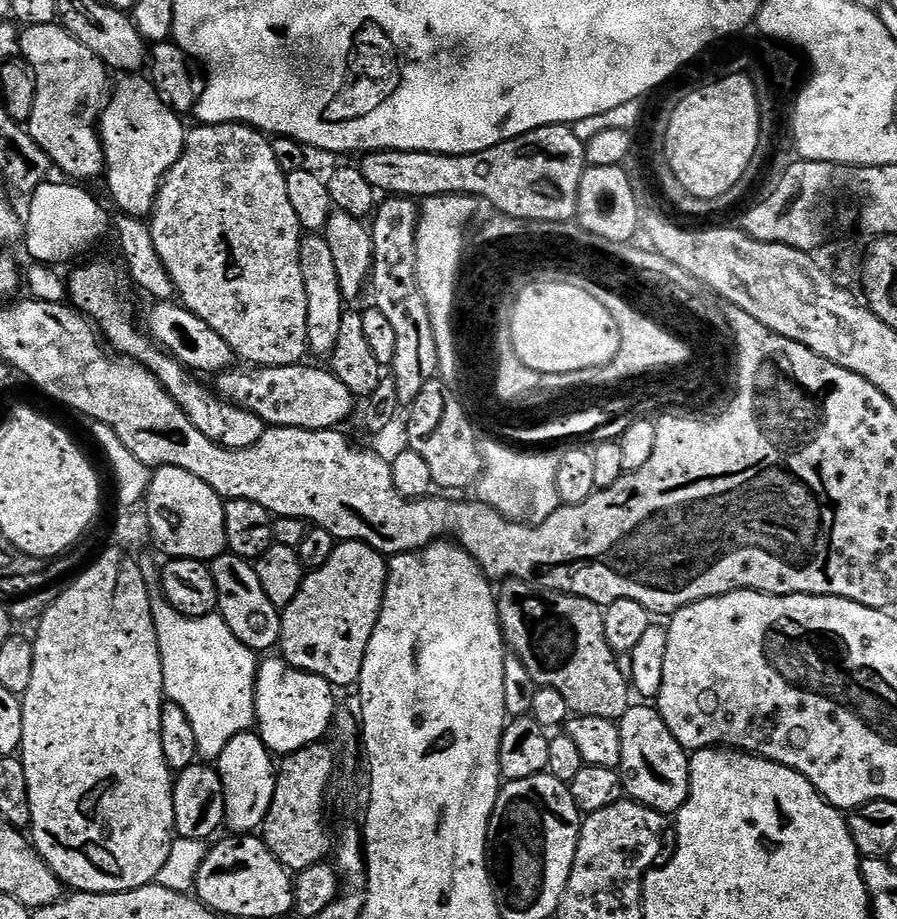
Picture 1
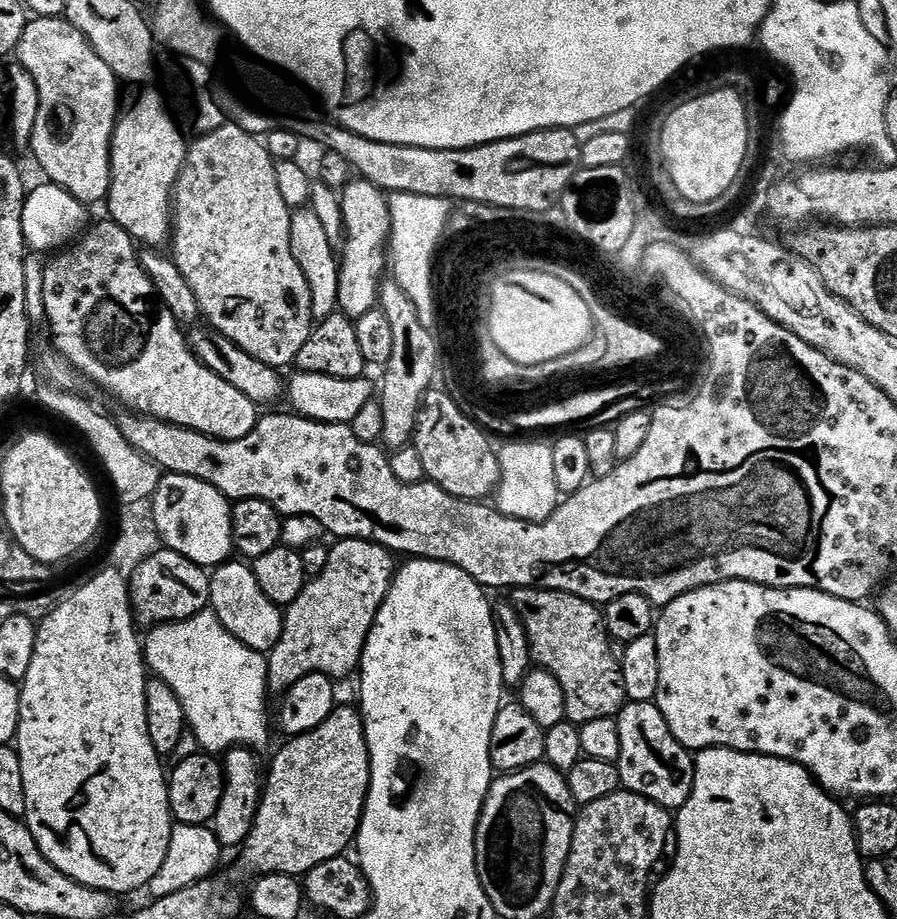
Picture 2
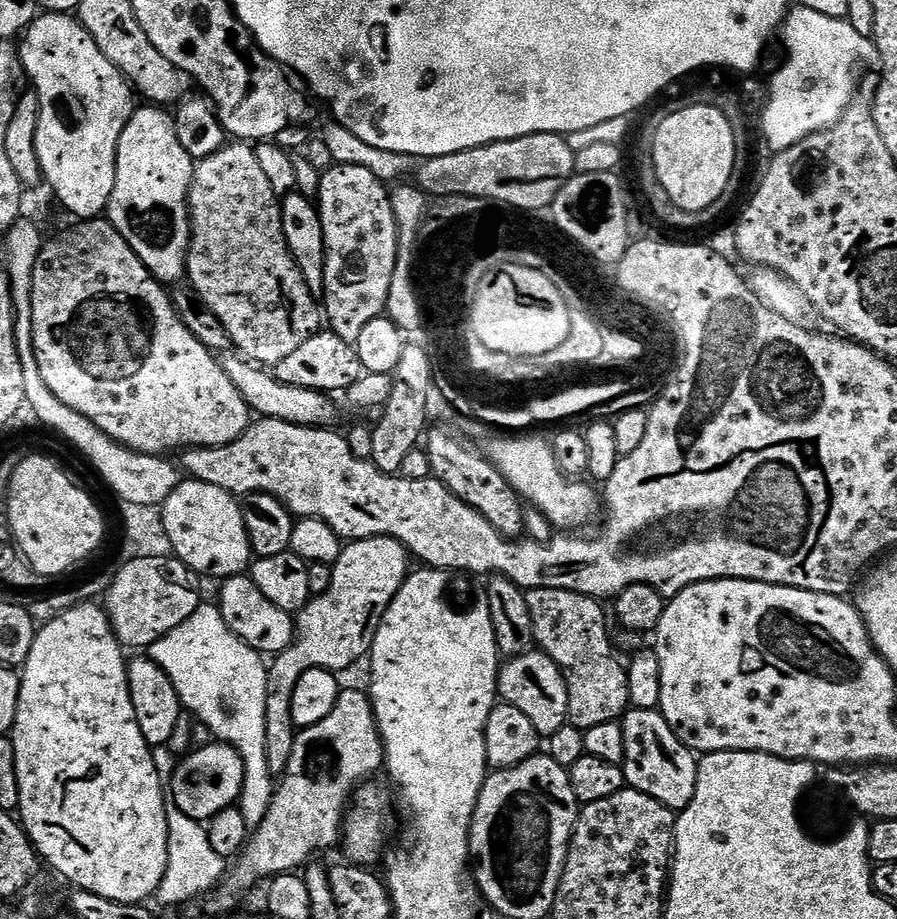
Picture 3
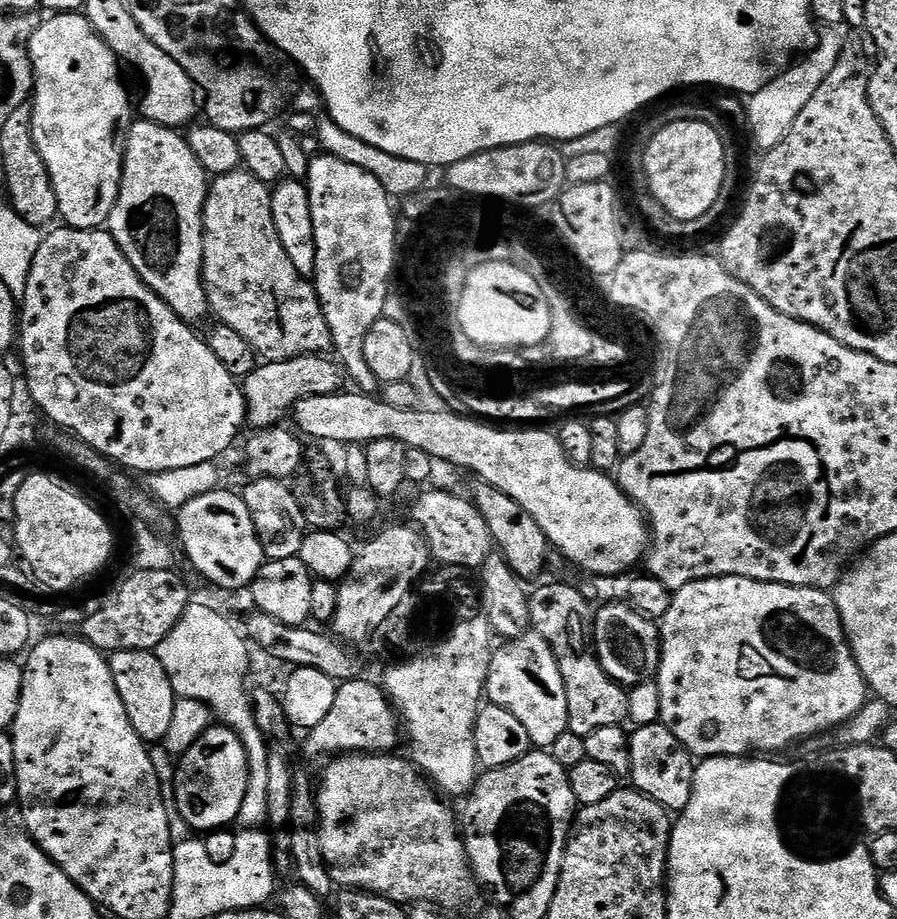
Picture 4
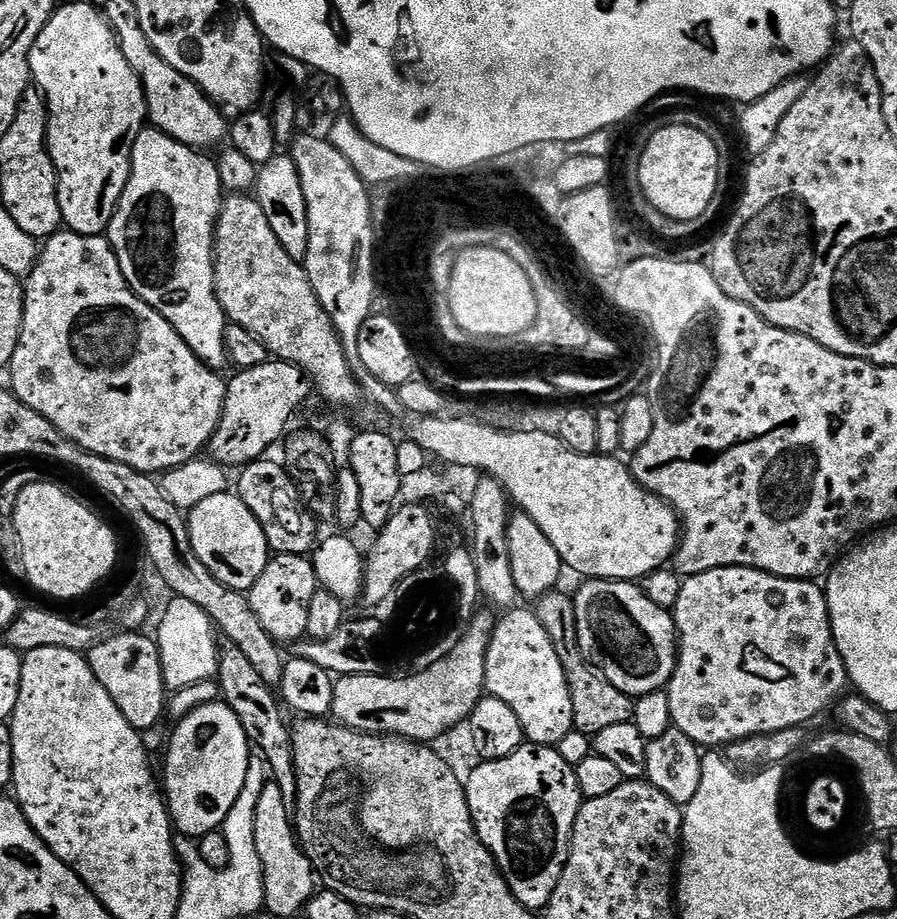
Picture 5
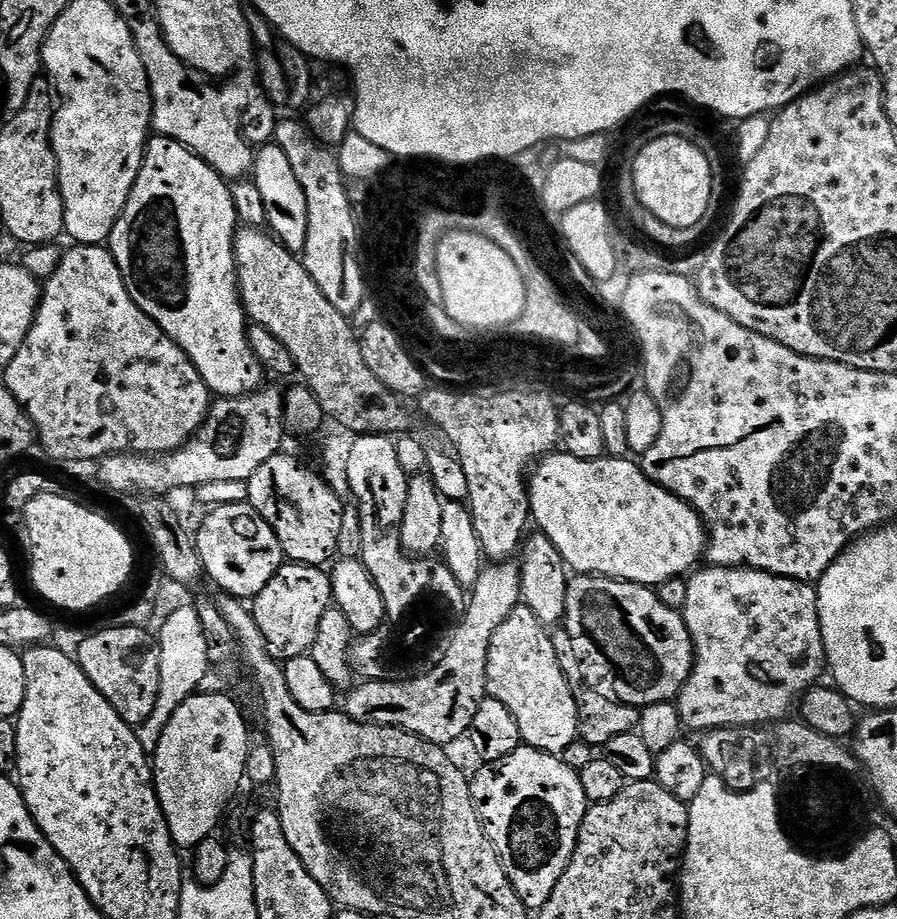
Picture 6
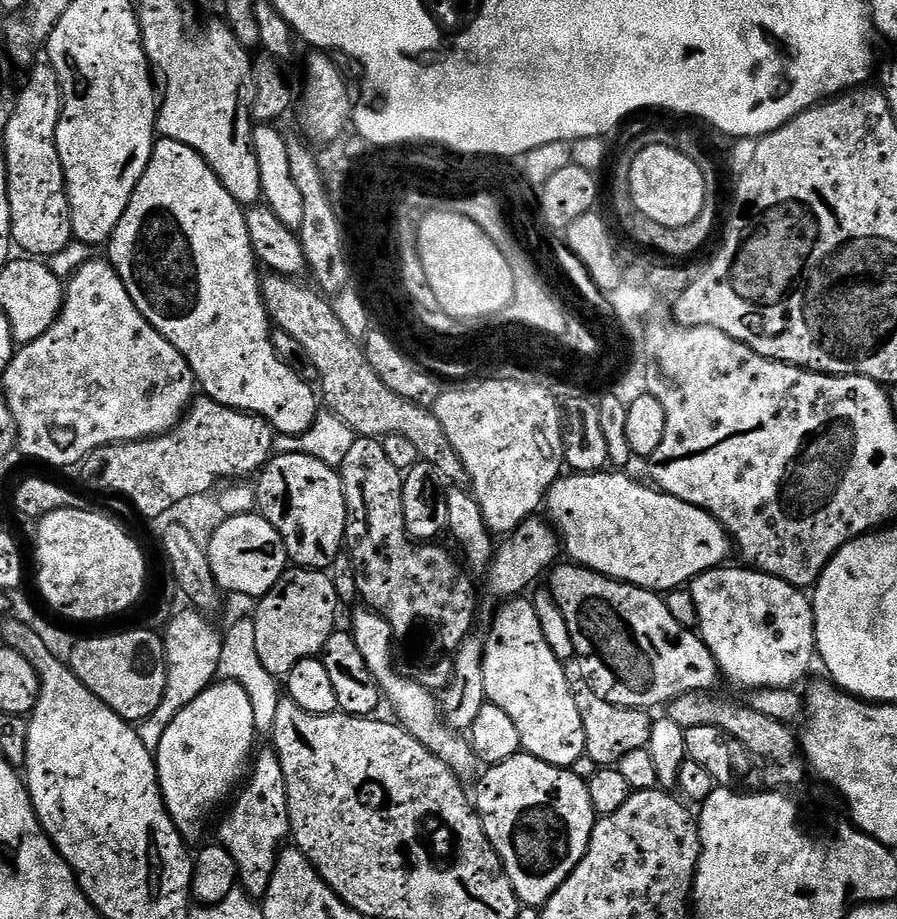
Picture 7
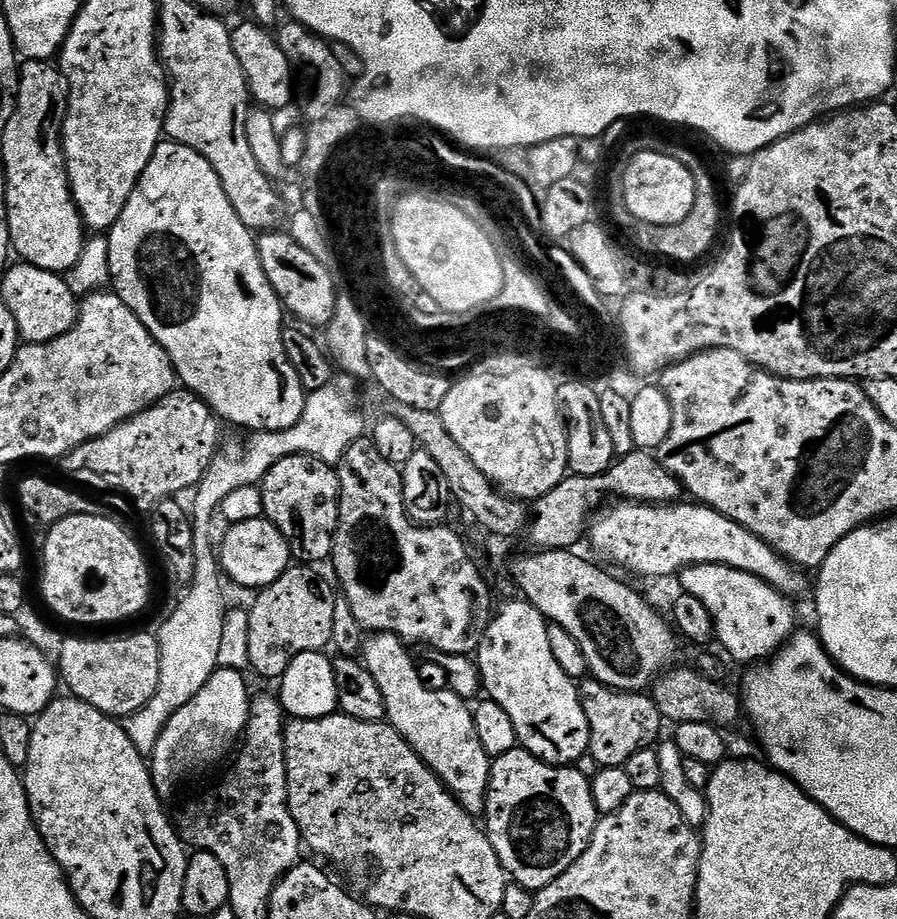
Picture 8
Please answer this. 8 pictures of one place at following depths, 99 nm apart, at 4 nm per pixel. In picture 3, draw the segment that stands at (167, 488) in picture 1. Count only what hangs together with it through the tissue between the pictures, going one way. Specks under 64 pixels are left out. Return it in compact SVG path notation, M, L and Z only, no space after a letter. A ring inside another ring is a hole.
M184 478L174 494L166 498L160 513L166 526L166 534L170 536L173 553L193 572L204 578L227 578L243 576L249 571L254 553L248 541L241 501L231 492L218 486L210 486L201 480Z

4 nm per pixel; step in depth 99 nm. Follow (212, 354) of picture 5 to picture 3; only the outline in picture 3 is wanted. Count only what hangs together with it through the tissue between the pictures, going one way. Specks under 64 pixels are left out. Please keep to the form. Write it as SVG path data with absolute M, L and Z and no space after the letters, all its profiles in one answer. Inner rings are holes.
M140 106L126 122L122 138L118 138L114 190L106 219L126 238L130 250L138 254L155 280L172 286L185 279L188 266L188 243L192 241L188 188L192 184L194 161L182 150L178 134L174 134L172 116L164 112L167 111L160 106Z

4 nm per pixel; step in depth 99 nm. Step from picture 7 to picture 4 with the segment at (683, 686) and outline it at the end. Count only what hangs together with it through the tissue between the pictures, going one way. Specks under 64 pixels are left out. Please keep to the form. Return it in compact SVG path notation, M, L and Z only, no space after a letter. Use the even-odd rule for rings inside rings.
M627 602L597 607L590 639L602 668L619 684L642 684L653 679L660 668L660 630L657 621L649 620Z

